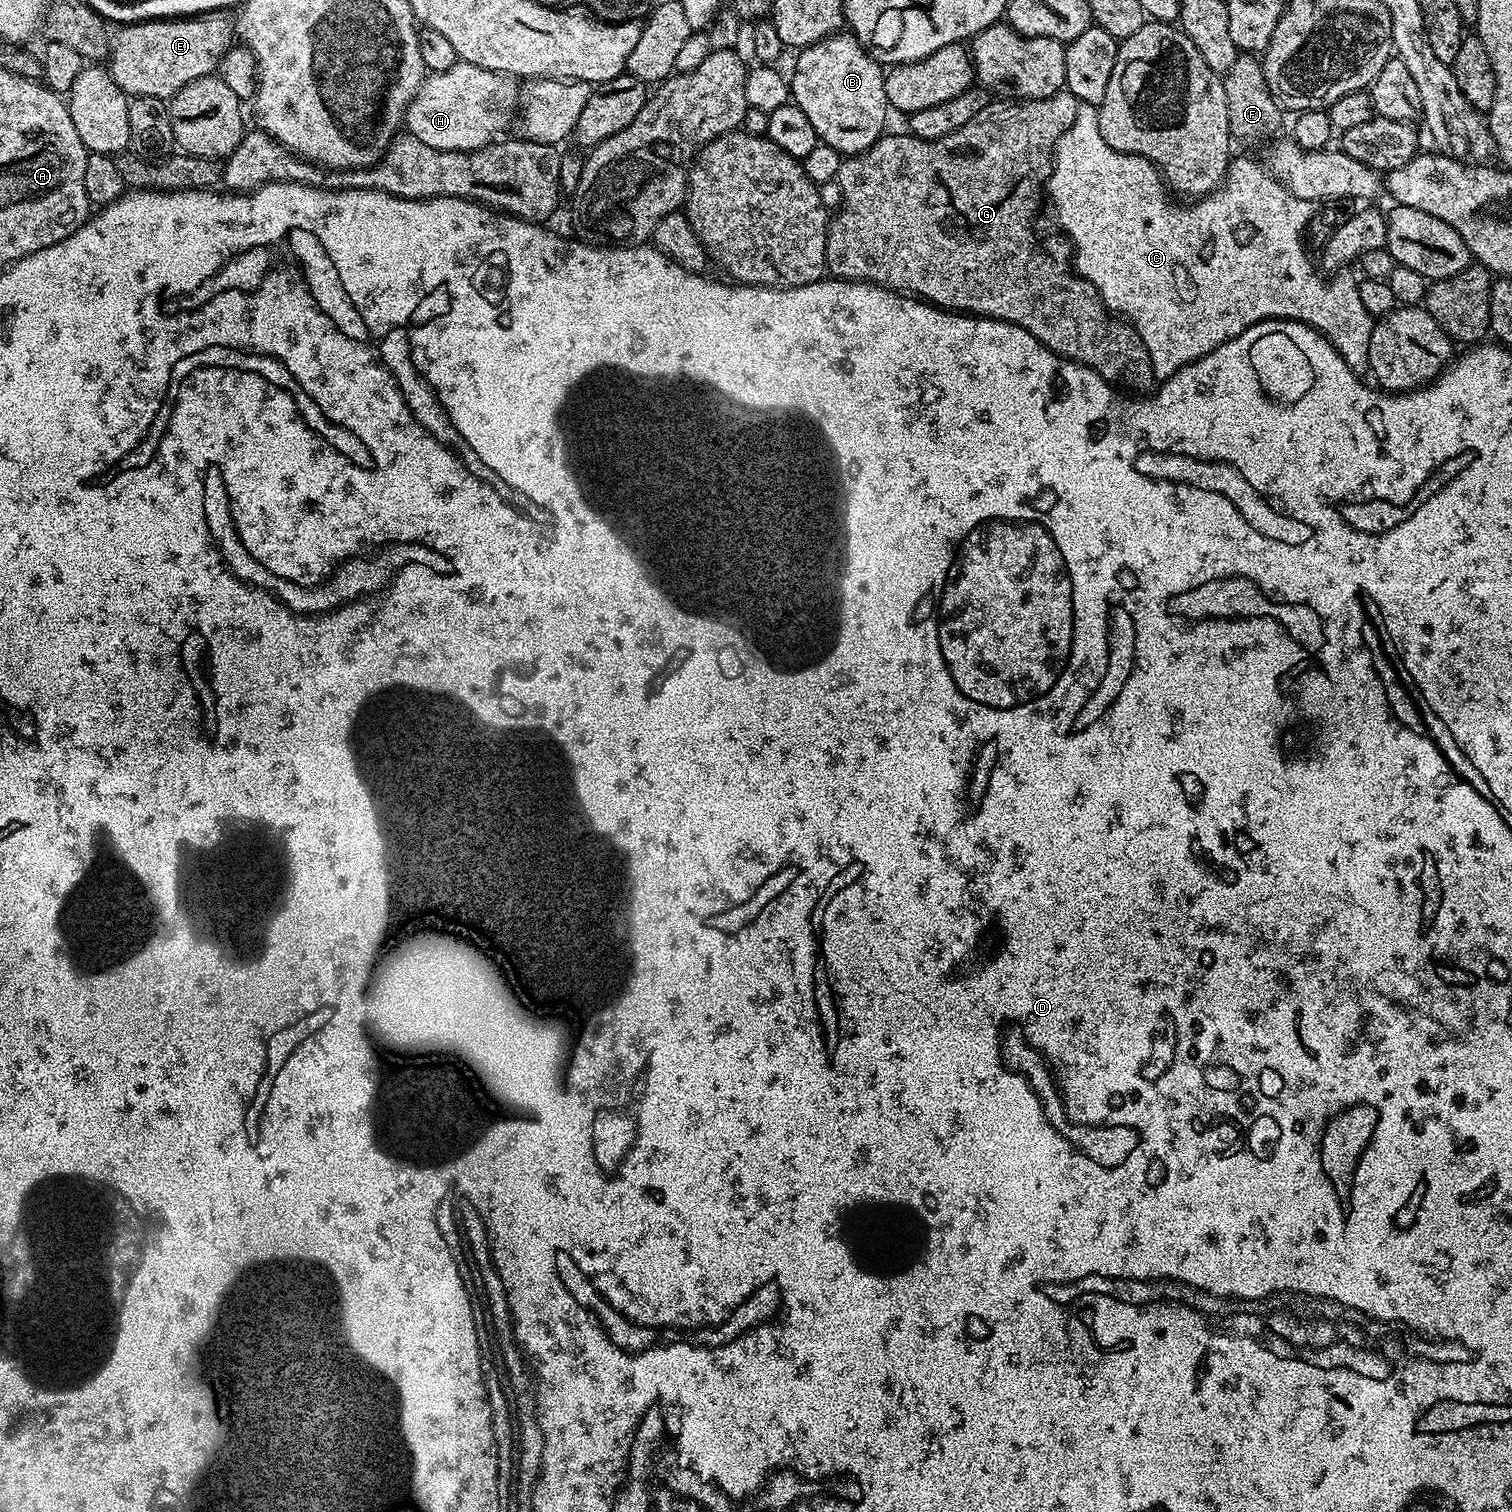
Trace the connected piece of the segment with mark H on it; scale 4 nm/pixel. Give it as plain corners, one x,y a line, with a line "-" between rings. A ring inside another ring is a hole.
457,59
450,70
425,75
423,84
416,91
416,96
404,116
407,135
417,136
422,142
426,142
426,146
434,146
436,150
443,152
477,152
480,148
486,148
501,135
499,132
511,120
513,123
517,115
518,105
522,100
522,88
516,84
519,84
517,77
491,72
482,66
474,66
470,62

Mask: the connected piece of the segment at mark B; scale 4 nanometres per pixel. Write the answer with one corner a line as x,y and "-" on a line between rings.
851,34
828,36
824,40
820,40
817,44
812,44
809,48
799,49
797,56
800,57
796,60
796,69
793,70
792,76
790,74
791,99
800,107
802,114
806,114
806,118
810,118
810,126
814,126
817,141
826,146
830,146
834,150
838,150
841,157
844,158
857,156
859,152
864,152
870,146
874,146
876,141
879,140
881,136
885,135
884,123
886,122
886,114
890,107
888,99
886,98
886,86
884,85
886,72
880,63
877,62
876,59
856,41
855,36

